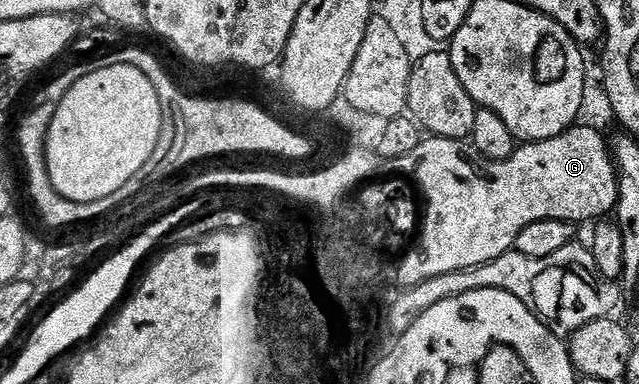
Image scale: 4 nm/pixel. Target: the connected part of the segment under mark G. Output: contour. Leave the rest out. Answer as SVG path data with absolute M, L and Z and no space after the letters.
M575 124L547 141L519 144L514 154L503 161L488 161L470 151L462 153L463 142L427 136L416 151L410 153L409 160L417 164L424 192L426 197L430 197L430 221L426 221L424 251L407 263L406 269L402 269L402 277L406 277L406 281L427 281L436 279L436 275L446 275L446 269L465 273L468 269L488 265L514 249L524 227L544 219L594 223L613 214L619 173L612 164L611 146L602 137L599 130Z

